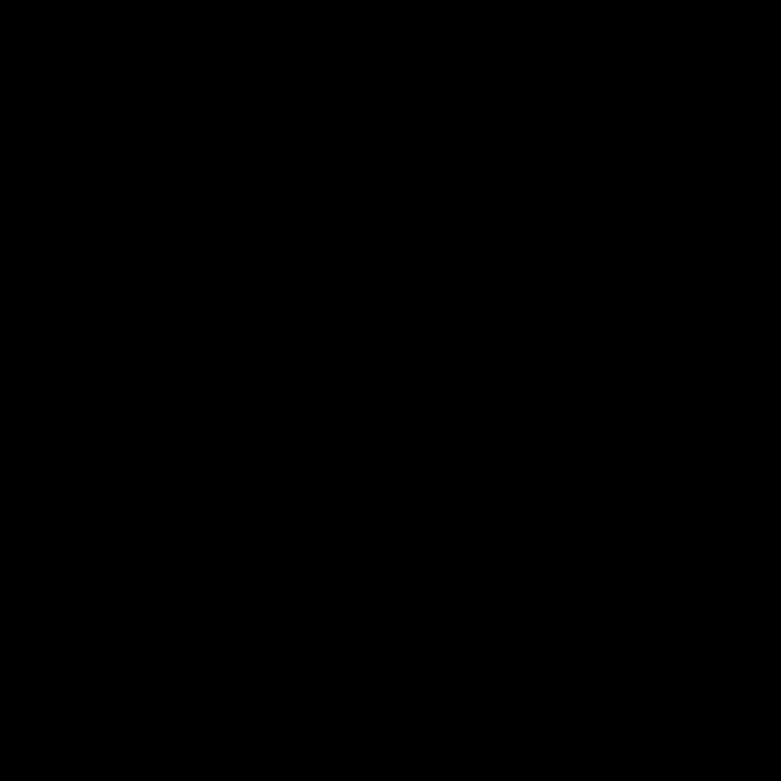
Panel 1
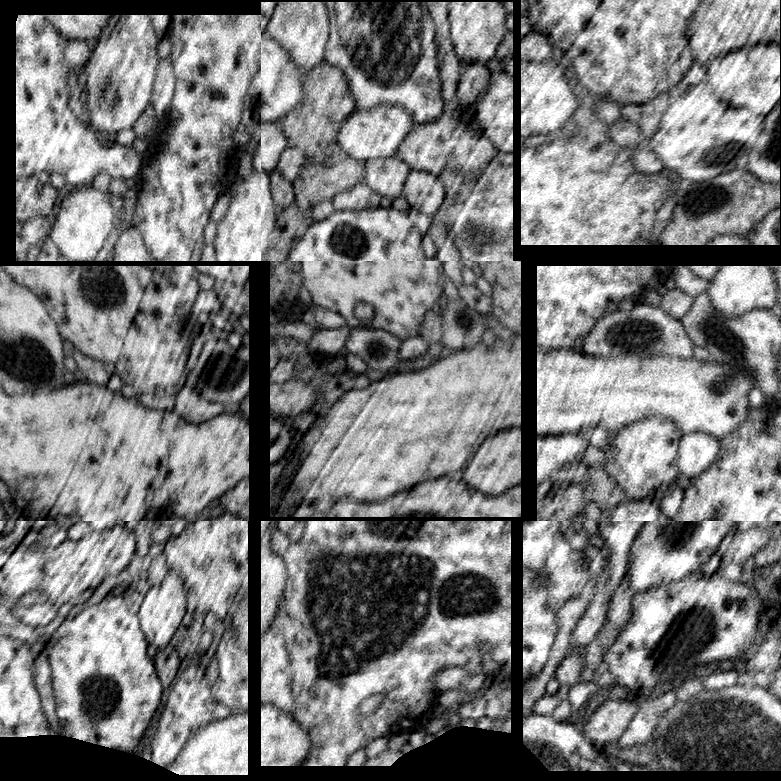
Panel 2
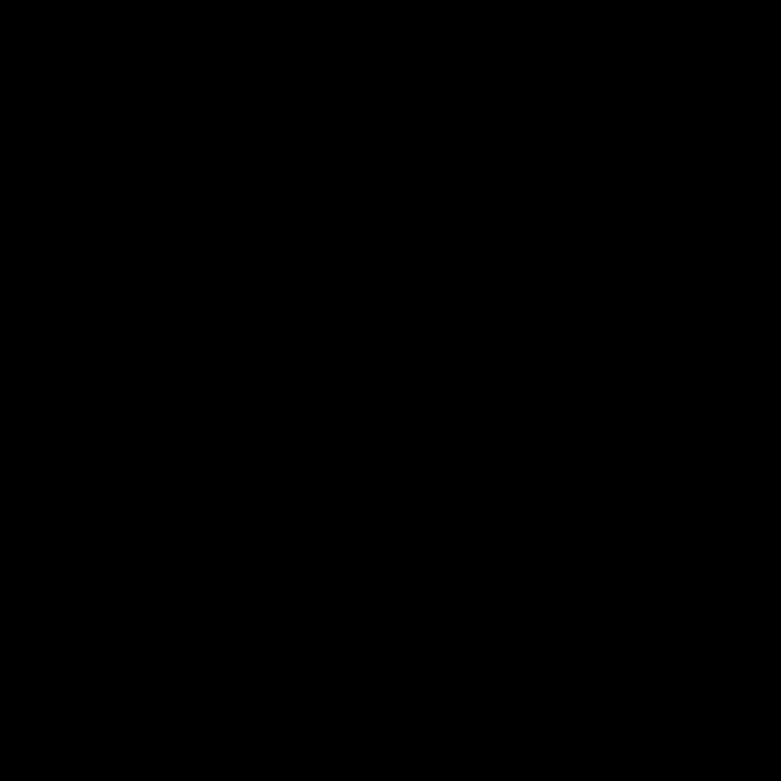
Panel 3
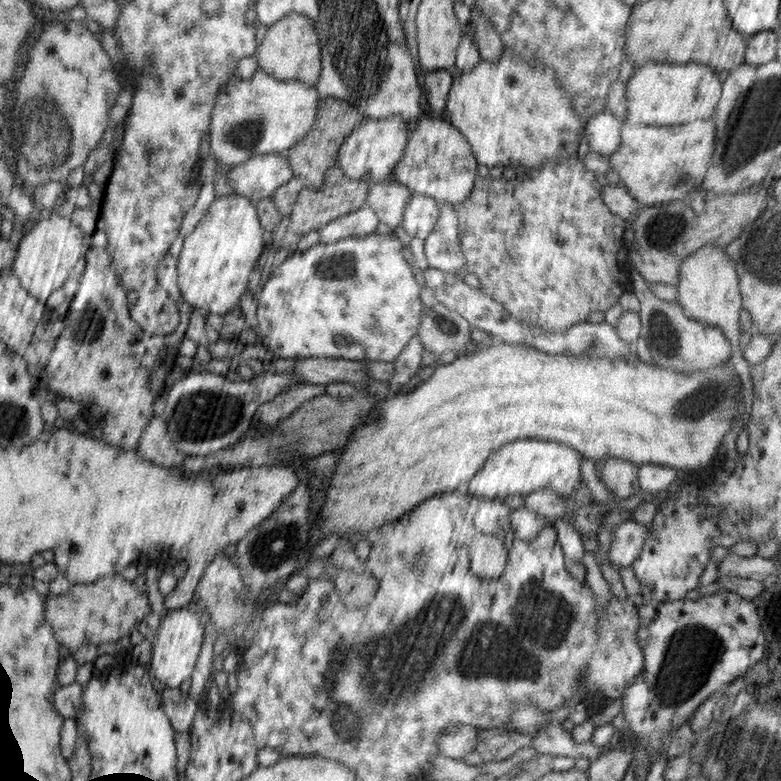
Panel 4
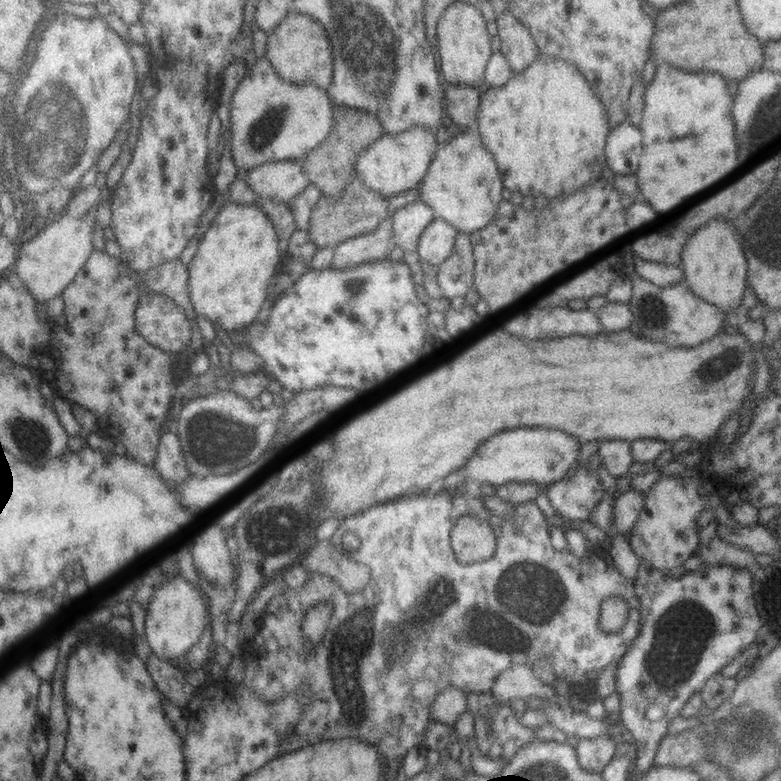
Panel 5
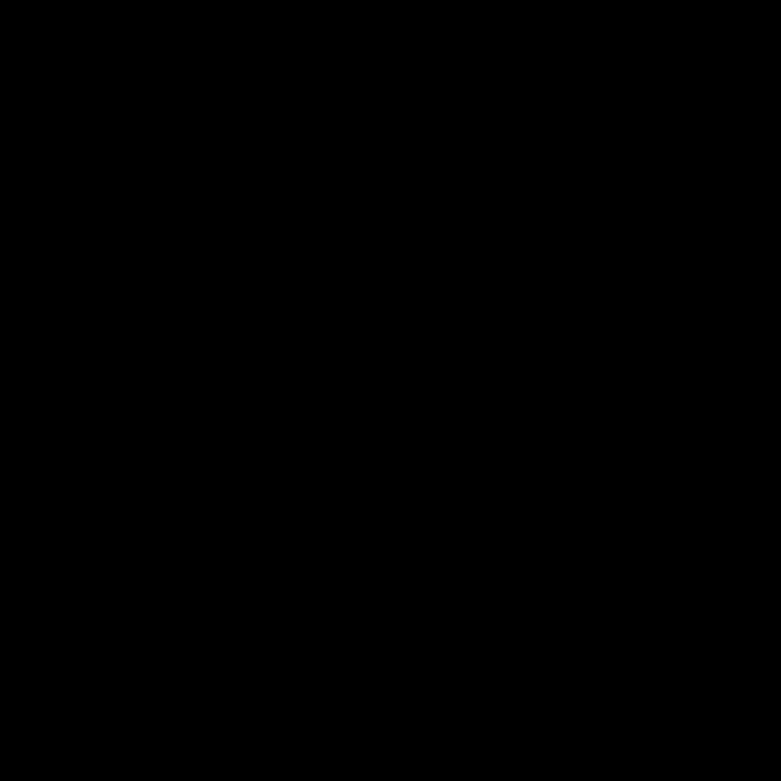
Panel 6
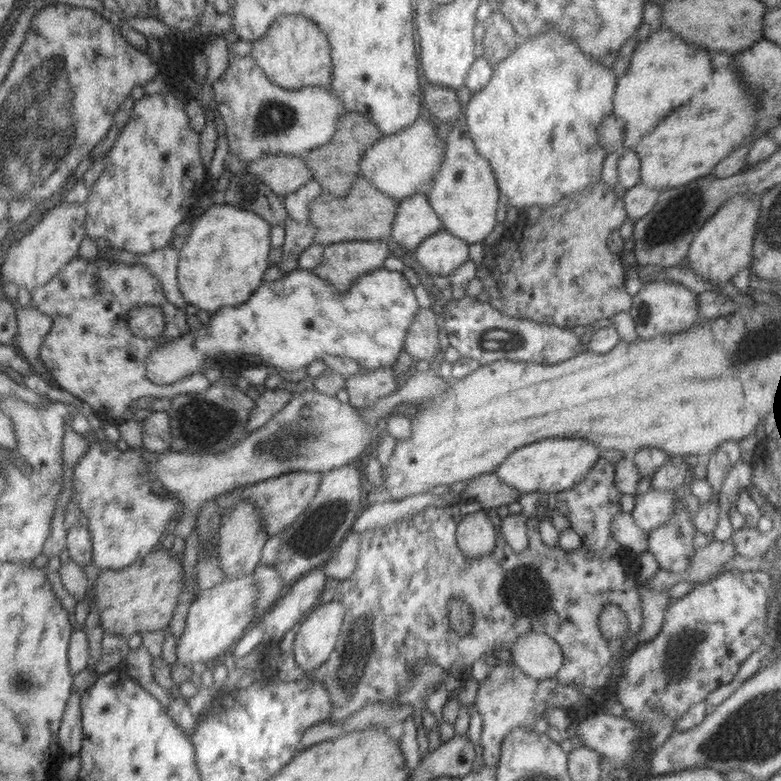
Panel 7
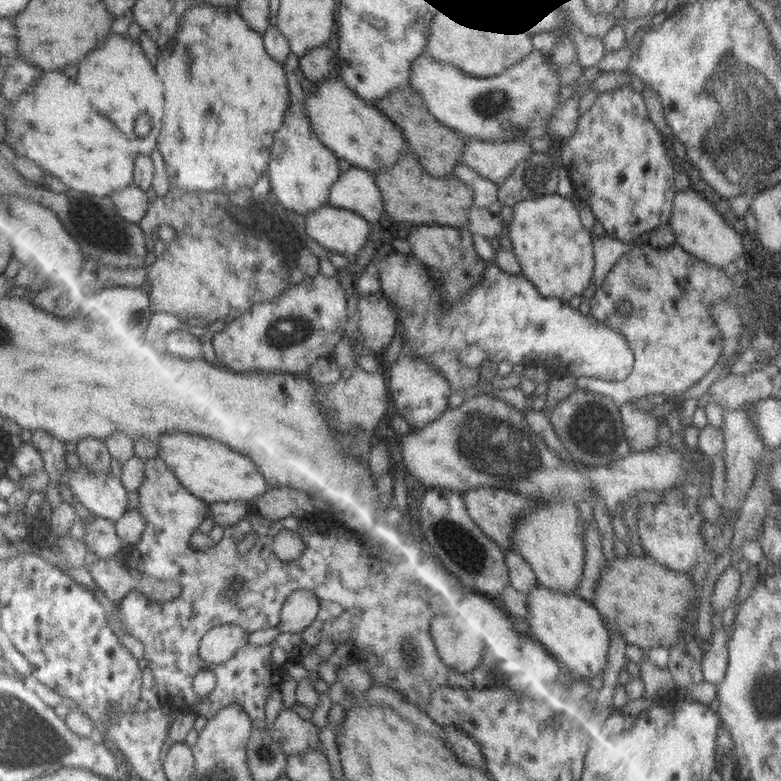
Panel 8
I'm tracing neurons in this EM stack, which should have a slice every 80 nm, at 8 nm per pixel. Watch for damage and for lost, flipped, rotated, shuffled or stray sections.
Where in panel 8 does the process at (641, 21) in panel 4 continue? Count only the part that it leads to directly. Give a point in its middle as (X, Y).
(66, 20)

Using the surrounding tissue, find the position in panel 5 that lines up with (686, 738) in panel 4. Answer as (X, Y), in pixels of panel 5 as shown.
(674, 724)

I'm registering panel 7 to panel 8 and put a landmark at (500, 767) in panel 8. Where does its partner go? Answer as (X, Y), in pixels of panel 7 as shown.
(278, 755)

